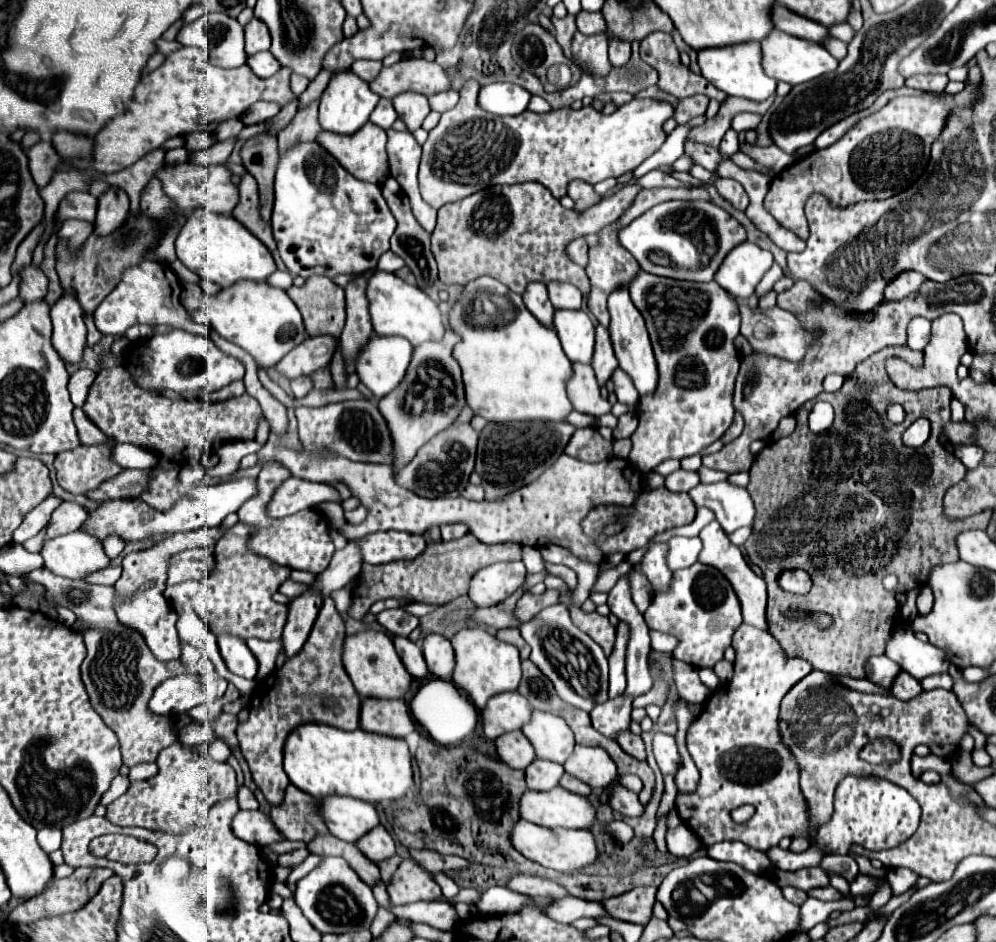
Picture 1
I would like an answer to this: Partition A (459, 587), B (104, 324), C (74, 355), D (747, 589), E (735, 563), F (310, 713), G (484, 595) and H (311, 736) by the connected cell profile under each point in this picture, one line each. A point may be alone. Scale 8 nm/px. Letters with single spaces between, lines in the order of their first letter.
A
B
C
D E
F
G
H

